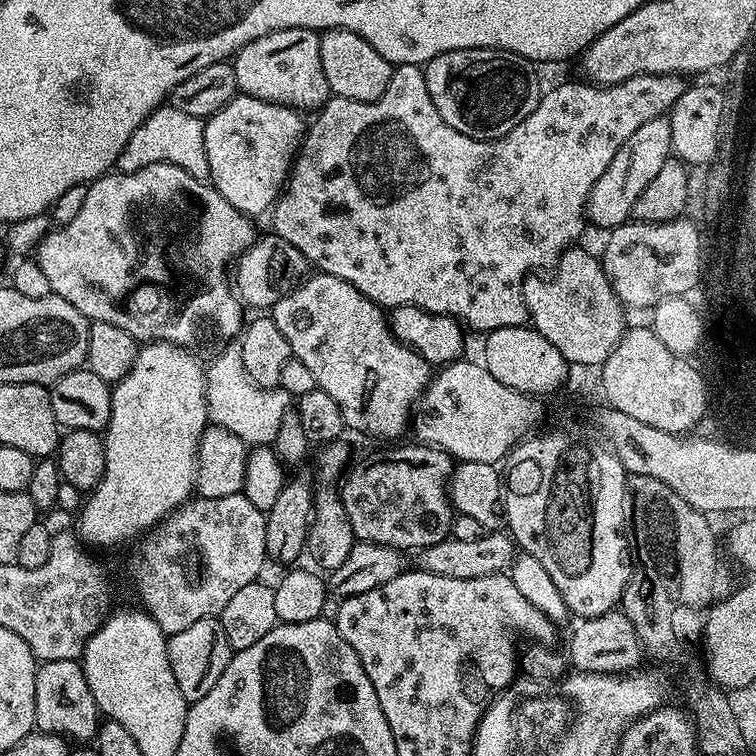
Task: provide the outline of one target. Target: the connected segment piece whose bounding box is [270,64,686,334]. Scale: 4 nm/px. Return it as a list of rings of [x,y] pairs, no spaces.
[[[398,64],[393,67],[390,86],[386,86],[386,94],[374,102],[354,102],[354,98],[342,98],[329,95],[324,107],[319,109],[316,121],[309,123],[306,135],[301,143],[300,151],[292,162],[292,171],[288,174],[286,187],[281,191],[280,199],[271,209],[271,231],[277,236],[286,238],[290,246],[298,246],[313,269],[323,275],[342,278],[380,305],[385,310],[398,306],[418,306],[422,310],[432,312],[436,316],[449,316],[460,321],[465,329],[487,334],[505,328],[518,326],[528,320],[528,311],[524,305],[524,279],[537,270],[544,270],[547,264],[555,265],[567,248],[573,247],[576,240],[586,229],[586,209],[588,196],[592,192],[594,182],[606,174],[606,166],[614,162],[614,154],[622,150],[626,138],[638,130],[646,122],[656,116],[663,116],[672,107],[672,103],[684,92],[686,80],[683,76],[659,76],[658,74],[642,74],[634,78],[626,78],[626,82],[618,82],[601,86],[591,82],[584,84],[560,84],[541,95],[538,106],[510,134],[497,140],[479,140],[470,138],[454,126],[450,126],[438,114],[438,106],[434,106],[434,98],[430,98],[430,90],[426,90],[424,70],[419,64]]]

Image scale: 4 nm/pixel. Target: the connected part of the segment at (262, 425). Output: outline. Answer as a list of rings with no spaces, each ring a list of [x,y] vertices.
[[[225,343],[220,350],[212,369],[209,367],[206,372],[209,421],[230,430],[230,434],[238,434],[238,438],[242,438],[242,442],[249,446],[271,445],[278,434],[278,426],[282,423],[282,414],[290,410],[288,392],[278,386],[260,388],[249,378],[242,366],[239,343]]]

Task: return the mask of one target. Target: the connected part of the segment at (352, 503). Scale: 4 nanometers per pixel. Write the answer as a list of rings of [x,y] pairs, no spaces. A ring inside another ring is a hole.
[[[411,443],[384,448],[366,457],[343,477],[340,501],[357,540],[401,550],[419,550],[449,539],[454,509],[448,498],[448,478],[454,461],[429,444]]]

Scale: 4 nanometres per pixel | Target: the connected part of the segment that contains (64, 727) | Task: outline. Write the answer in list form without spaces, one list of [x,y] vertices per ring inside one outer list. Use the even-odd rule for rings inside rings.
[[[46,660],[37,667],[34,718],[39,731],[62,736],[69,742],[88,742],[95,737],[102,716],[94,702],[94,694],[90,694],[90,686],[86,686],[83,667],[77,661]]]

